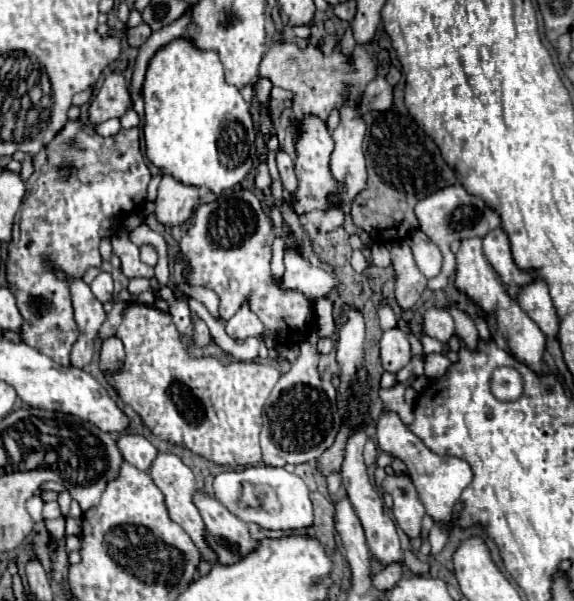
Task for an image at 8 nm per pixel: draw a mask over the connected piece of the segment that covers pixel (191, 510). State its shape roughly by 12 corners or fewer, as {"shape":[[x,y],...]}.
{"shape":[[172,453],[150,469],[170,519],[194,541],[204,561],[218,561],[192,497],[194,473]]}

